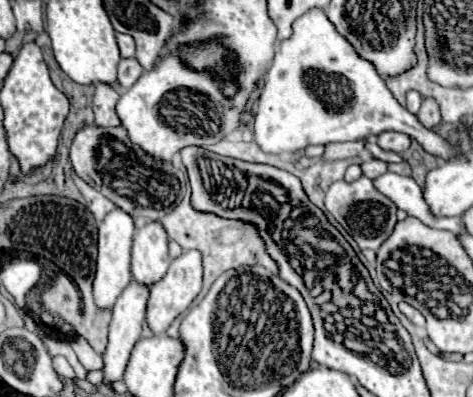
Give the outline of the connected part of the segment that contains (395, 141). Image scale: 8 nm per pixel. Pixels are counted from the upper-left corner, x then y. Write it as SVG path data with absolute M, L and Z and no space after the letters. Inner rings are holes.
M381 132L377 136L377 144L383 148L383 150L391 150L391 152L405 152L411 144L411 138L401 134L401 132Z

